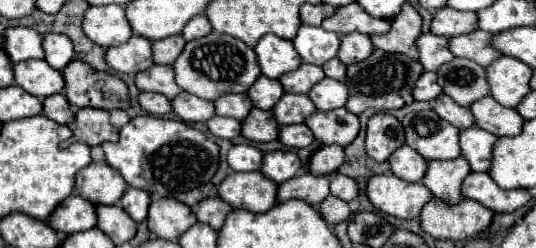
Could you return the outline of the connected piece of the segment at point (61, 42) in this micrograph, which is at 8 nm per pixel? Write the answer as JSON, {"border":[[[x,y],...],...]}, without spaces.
{"border":[[[44,34],[44,60],[54,70],[62,70],[72,60],[72,54],[72,42],[64,34]]]}

